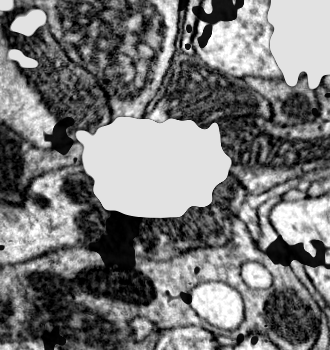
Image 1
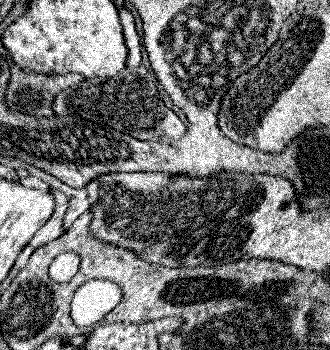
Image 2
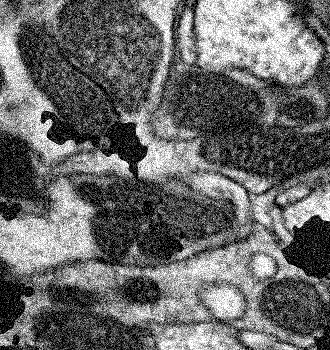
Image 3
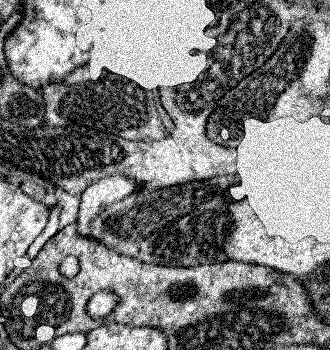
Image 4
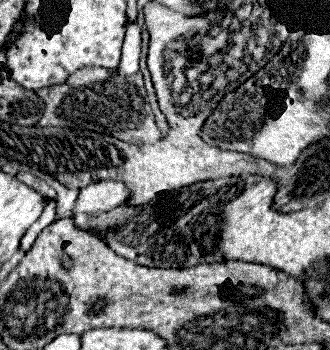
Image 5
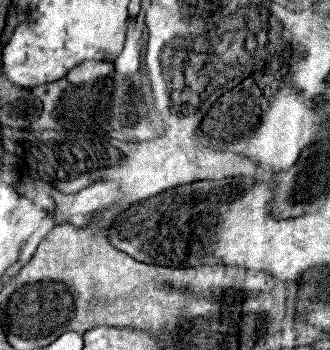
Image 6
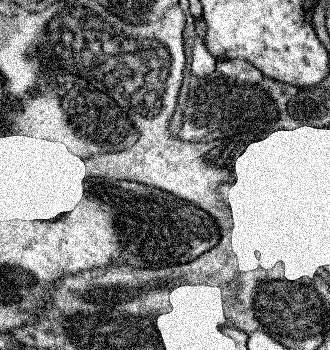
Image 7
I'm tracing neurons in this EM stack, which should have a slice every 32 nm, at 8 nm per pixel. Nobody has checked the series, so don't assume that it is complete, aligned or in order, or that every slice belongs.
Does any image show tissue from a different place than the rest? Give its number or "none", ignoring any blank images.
none

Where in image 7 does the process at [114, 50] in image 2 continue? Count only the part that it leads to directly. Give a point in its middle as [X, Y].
[261, 12]

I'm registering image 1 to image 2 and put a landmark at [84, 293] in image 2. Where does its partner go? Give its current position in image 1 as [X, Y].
[229, 297]

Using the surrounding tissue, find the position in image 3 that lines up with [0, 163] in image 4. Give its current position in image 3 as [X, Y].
[329, 165]

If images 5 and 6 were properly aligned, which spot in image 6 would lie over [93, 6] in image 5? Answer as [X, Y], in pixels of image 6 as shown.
[94, 0]

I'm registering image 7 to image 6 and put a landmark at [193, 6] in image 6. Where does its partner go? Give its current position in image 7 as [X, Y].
[136, 6]

